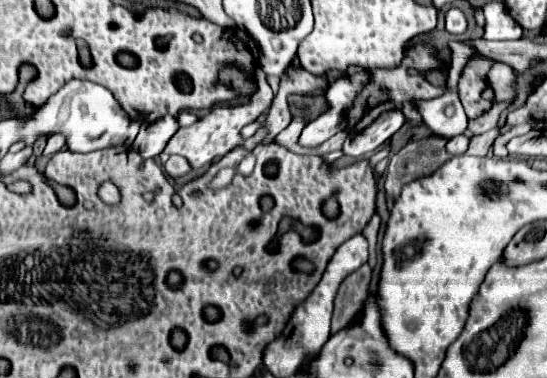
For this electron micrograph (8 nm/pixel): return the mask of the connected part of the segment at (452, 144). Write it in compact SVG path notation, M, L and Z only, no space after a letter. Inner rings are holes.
M457 135L447 141L447 151L451 155L461 155L467 151L467 147L469 147L469 137L465 137L465 135Z

